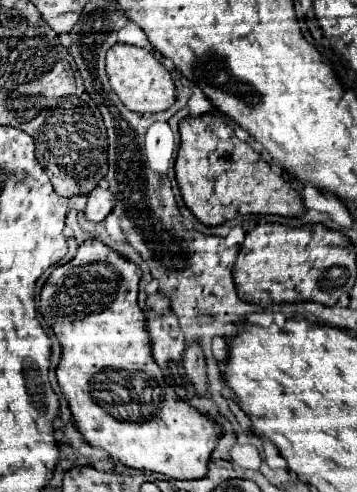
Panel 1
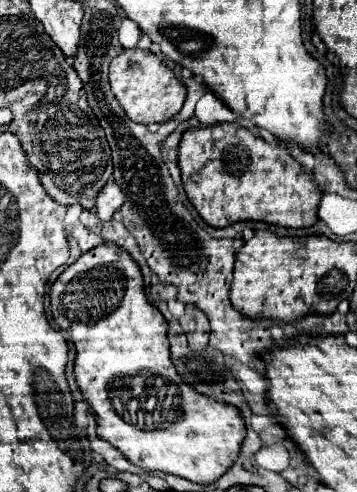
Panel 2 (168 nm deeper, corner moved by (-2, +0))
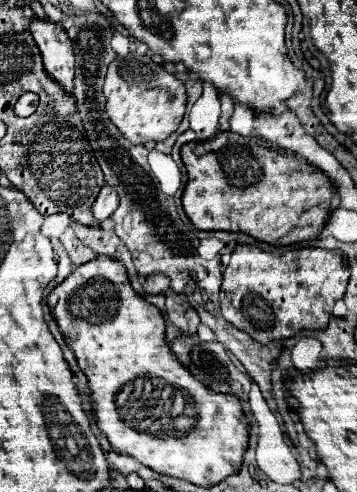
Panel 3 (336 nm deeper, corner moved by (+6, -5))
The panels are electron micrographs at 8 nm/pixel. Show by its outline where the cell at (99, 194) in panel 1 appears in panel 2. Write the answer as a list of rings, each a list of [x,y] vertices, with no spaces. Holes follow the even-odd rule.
[[[108,183],[104,185],[104,189],[98,193],[98,201],[96,201],[96,213],[102,221],[112,219],[112,215],[122,207],[124,203],[124,193],[116,183]]]

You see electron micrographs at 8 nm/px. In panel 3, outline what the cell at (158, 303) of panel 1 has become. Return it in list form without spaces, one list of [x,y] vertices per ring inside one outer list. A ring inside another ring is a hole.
[[[152,274],[145,278],[144,291],[149,294],[161,294],[170,287],[170,280],[164,274]]]

